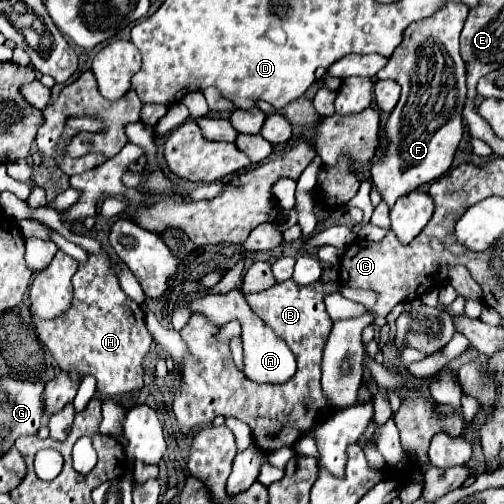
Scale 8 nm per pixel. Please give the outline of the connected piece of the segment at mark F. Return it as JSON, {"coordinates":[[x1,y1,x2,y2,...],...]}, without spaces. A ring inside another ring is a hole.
{"coordinates":[[444,3,434,15,410,23,404,31,404,39,400,47,394,51,394,55,388,59,386,67,382,67,376,73,376,79,394,79,402,87,402,95,394,111,390,113,386,125,384,125,384,137,386,137,386,149,384,155,374,161,372,165,372,181,378,187,382,199,392,207,394,201,414,189,418,189,424,183,430,183,438,177,442,177,454,159,454,153,458,149,458,143,464,133,462,123,462,109,466,103,466,71,464,61,460,57,460,31,464,27,464,21,468,17,468,7,462,3]]}

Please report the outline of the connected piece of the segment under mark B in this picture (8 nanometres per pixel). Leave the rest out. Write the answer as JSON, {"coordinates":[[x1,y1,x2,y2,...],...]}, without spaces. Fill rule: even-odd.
{"coordinates":[[288,279,262,293,244,295,250,309,260,319,264,319,264,323,268,323,296,355,298,369,294,377,282,385,262,385,248,381,234,365,228,343,218,341,216,335,220,327,210,323,204,315,194,313,188,325,180,331,180,337,188,347,188,357,180,365,182,383,176,389,172,403,180,433,190,435,198,427,210,425,218,415,226,419,236,417,250,427,254,445,258,445,262,453,270,453,280,447,292,447,306,433,306,429,300,425,314,425,318,419,330,415,330,411,338,411,338,407,330,407,330,401,320,387,322,351,332,331,332,319,324,307,324,295,336,291,338,285,338,281,298,285,294,279]]}

